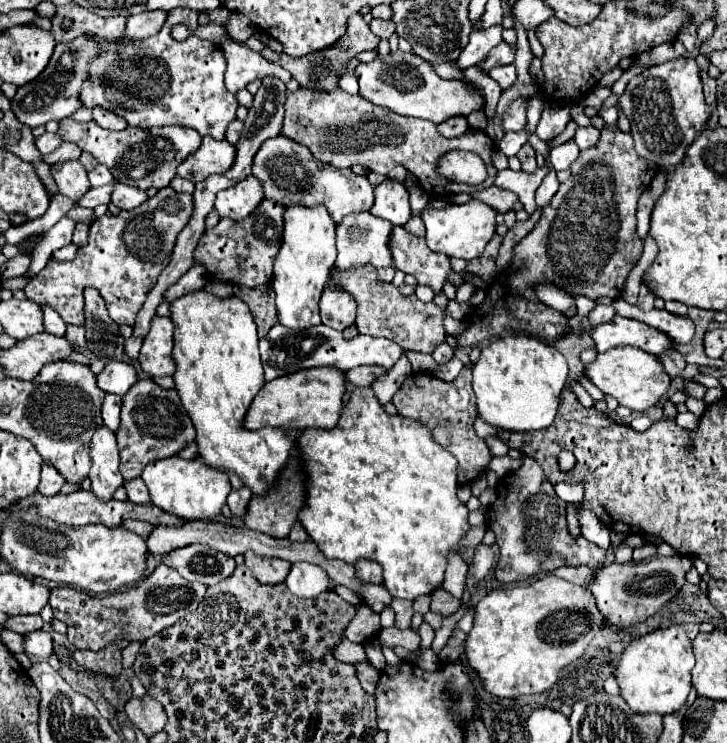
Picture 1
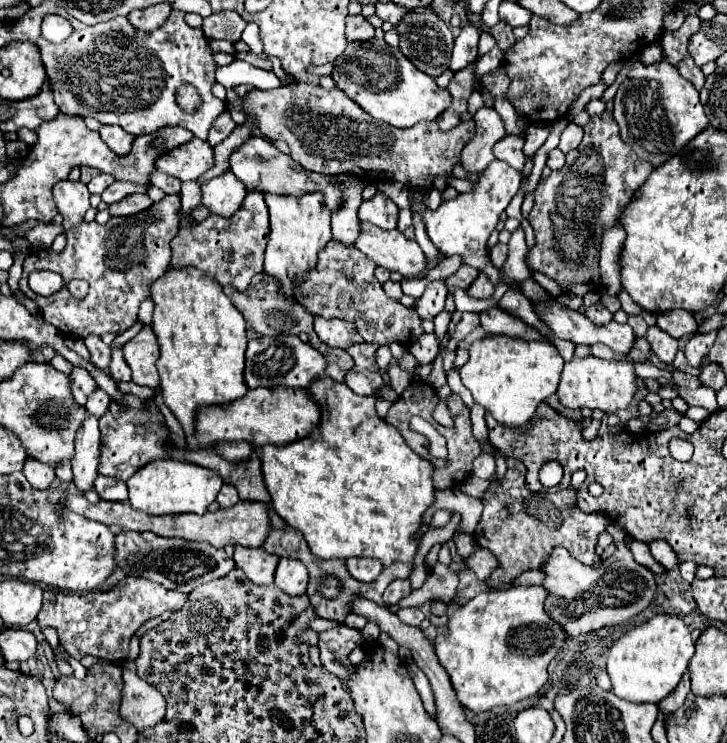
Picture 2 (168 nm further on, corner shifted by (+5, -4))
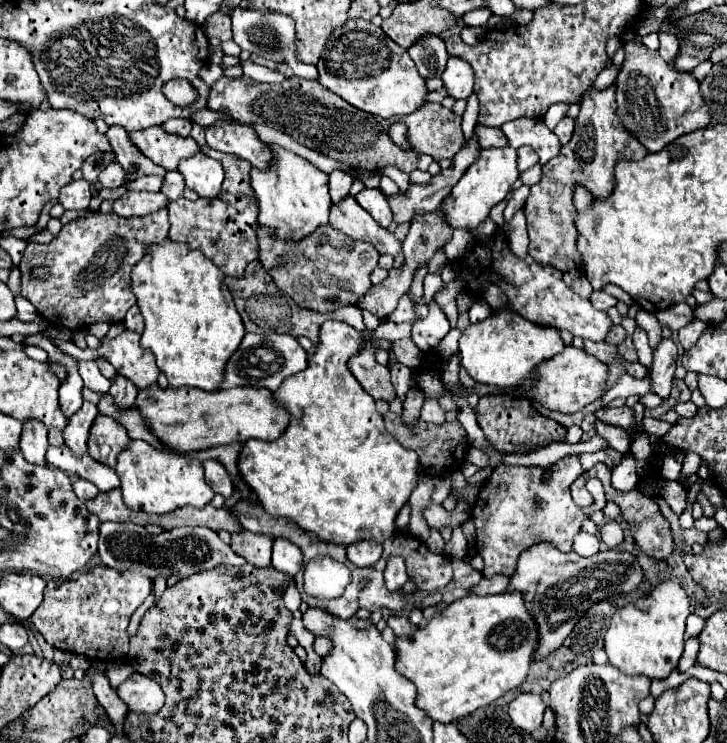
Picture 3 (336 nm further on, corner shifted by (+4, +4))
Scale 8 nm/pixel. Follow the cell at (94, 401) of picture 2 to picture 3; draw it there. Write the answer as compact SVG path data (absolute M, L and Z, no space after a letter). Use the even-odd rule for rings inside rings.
M80 362L80 376L84 380L84 386L94 392L106 392L110 388L110 380L102 376L96 362Z

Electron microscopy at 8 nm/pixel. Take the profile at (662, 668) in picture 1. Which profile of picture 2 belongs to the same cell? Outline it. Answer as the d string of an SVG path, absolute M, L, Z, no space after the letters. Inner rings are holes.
M657 614L645 624L639 624L637 628L623 634L609 648L607 672L613 684L613 692L629 702L657 704L675 690L693 652L695 644L683 620L673 614Z

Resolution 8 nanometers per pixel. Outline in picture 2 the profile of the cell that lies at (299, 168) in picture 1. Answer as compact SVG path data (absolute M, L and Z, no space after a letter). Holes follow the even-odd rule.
M249 138L249 142L243 142L229 158L229 166L233 174L247 186L247 190L259 190L259 192L271 192L271 194L291 194L291 196L303 196L315 190L321 190L325 194L325 206L335 212L341 206L341 192L329 182L329 176L315 174L299 166L291 156L279 152L273 144L269 144L263 138Z

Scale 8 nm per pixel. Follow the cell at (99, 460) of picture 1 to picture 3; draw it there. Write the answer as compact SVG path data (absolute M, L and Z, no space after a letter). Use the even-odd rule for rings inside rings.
M84 402L82 408L68 420L68 426L64 430L64 442L76 458L82 458L88 452L88 434L96 416L98 416L96 404Z

